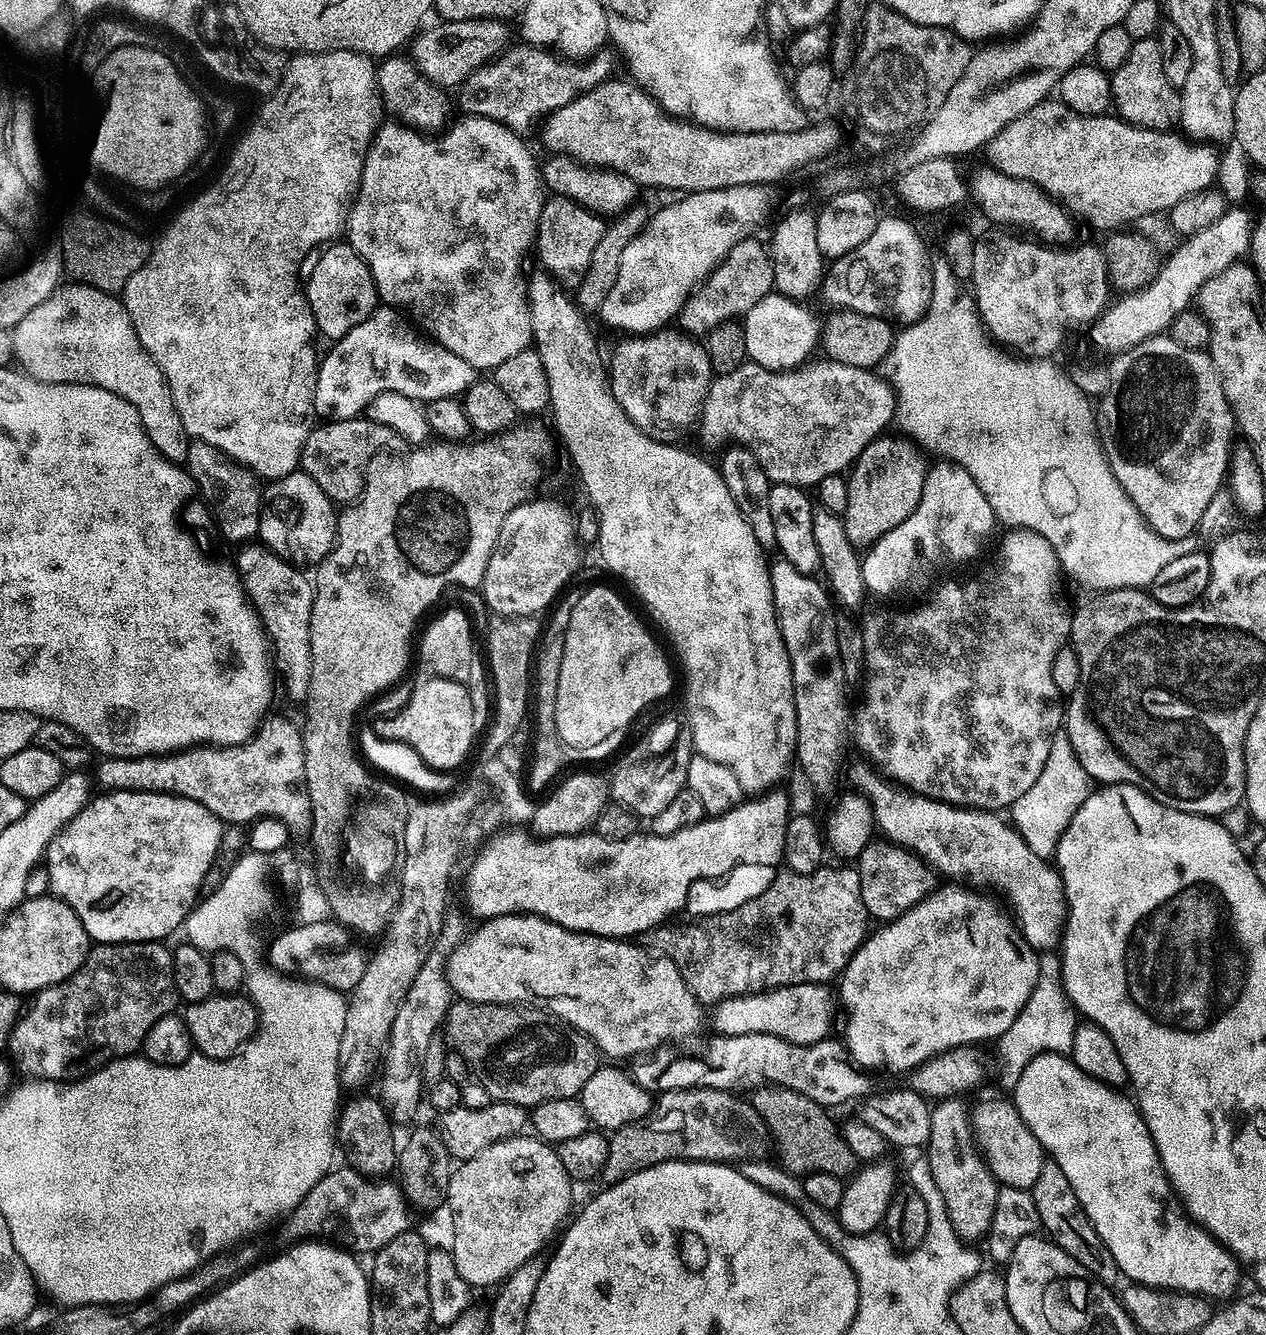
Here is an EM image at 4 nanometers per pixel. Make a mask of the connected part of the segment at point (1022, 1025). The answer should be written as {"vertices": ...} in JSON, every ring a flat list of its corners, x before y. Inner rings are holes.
{"vertices":[[1044,950,1039,953,1040,973,1038,982,1018,1018,998,1038,1000,1044,1000,1080,1006,1087,1012,1088,1020,1080,1020,1075,1029,1071,1032,1061,1043,1052,1068,1054,1078,1027,1078,1013,1072,1006,1072,999,1066,994,1064,982,1060,979,1061,957,1055,951]]}

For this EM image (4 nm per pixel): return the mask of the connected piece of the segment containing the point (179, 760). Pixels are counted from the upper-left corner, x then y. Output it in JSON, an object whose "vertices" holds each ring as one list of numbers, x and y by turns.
{"vertices":[[274,716,260,726,251,740,242,744,197,746,162,756,110,756,101,759,99,761,101,764,95,765,95,768,97,767,96,776,94,775,95,787,104,792,161,792,181,796,206,806,206,810,210,810,210,814,214,814,222,822,227,820,240,822,245,819,243,816,252,816,251,818,273,816,288,827,289,833,311,833,312,807,304,773,304,737,297,725,295,728,290,721]]}

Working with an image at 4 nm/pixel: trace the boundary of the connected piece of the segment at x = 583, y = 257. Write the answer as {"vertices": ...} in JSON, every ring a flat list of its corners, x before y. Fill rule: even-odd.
{"vertices":[[549,195,542,206,534,245,535,255,540,255,540,260,544,263,541,264,543,271,565,289,576,289,590,266,590,258,598,247,605,227,605,221,601,217,586,210,578,202]]}

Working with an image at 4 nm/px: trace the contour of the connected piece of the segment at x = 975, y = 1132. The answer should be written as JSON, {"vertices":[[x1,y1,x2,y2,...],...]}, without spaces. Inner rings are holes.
{"vertices":[[984,1100,970,1112,972,1135,992,1175,1001,1185,1030,1190,1038,1182,1038,1174,1042,1174,1046,1153,1024,1117,1018,1114,1016,1104,1008,1100]]}

